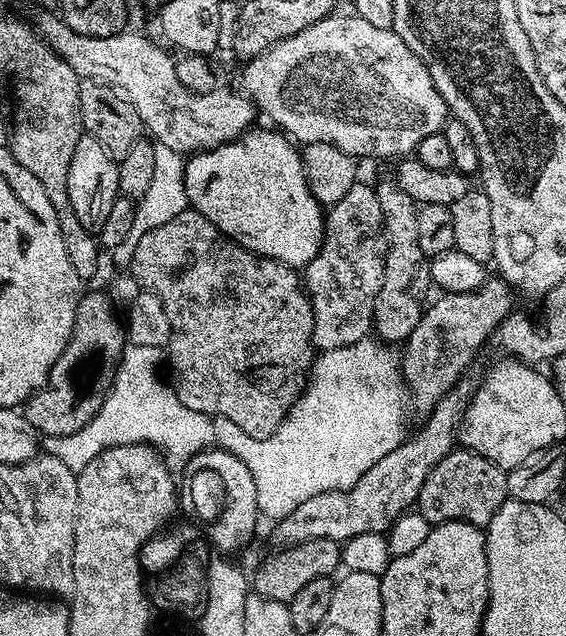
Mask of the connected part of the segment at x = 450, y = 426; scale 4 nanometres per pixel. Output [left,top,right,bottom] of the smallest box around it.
[273,390,467,546]

